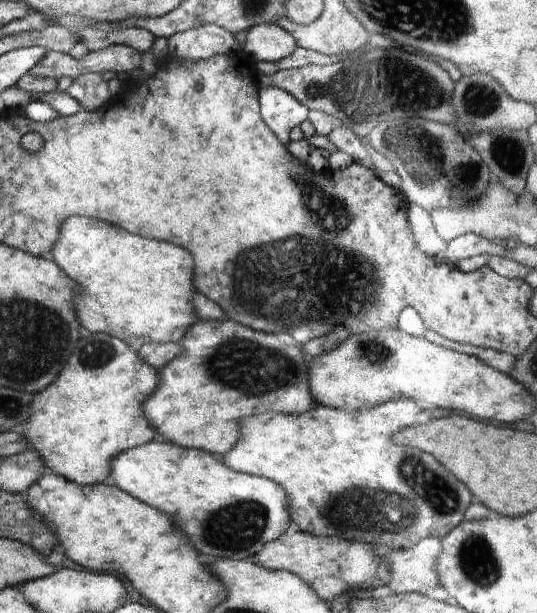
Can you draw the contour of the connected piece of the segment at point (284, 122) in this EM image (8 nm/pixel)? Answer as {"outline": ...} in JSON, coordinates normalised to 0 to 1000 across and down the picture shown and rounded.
{"outline":[[[493,137],[484,148],[486,191],[525,235],[544,230],[540,214],[574,194],[577,179],[549,157],[512,137]]]}

